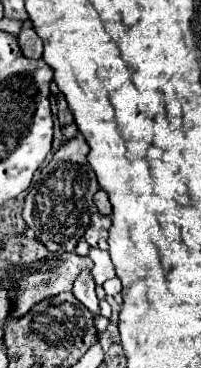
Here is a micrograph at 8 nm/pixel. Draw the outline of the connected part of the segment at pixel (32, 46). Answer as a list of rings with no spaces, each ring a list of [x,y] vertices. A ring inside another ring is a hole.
[[[25,25],[23,31],[19,33],[19,45],[21,45],[21,51],[31,59],[39,59],[43,53],[43,41],[31,25]]]

